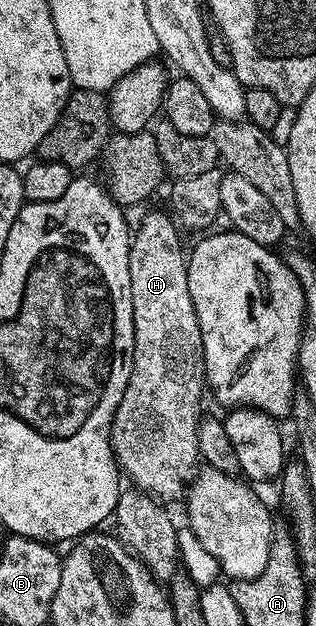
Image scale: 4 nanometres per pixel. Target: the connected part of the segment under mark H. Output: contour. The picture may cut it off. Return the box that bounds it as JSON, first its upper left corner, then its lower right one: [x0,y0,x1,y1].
[113,214,207,497]

